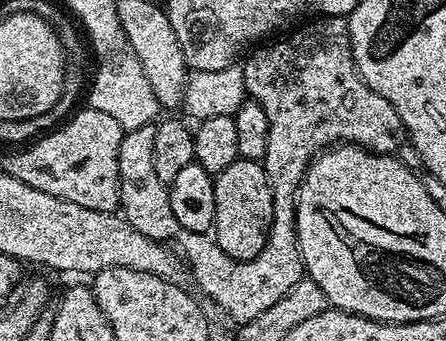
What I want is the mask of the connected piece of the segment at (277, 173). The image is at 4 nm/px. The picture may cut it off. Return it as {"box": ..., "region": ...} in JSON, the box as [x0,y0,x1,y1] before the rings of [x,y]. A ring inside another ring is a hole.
{"box":[118,16,408,325],"region":[[[319,16],[298,27],[293,29],[295,32],[291,36],[286,36],[283,40],[274,38],[255,47],[245,57],[246,64],[241,65],[247,97],[256,101],[264,110],[264,115],[268,117],[268,150],[264,167],[272,190],[274,209],[268,242],[264,250],[256,254],[256,258],[237,260],[224,254],[224,250],[220,250],[213,235],[204,232],[189,232],[178,227],[176,214],[172,214],[169,187],[162,184],[160,178],[156,178],[156,165],[152,158],[152,146],[156,142],[154,124],[140,126],[131,132],[123,131],[120,142],[118,155],[120,198],[118,202],[122,219],[130,223],[132,230],[140,230],[144,238],[163,242],[173,241],[177,251],[182,253],[182,259],[190,268],[196,288],[199,288],[220,311],[227,312],[239,325],[259,317],[264,310],[279,302],[280,298],[288,294],[304,277],[302,255],[298,249],[294,202],[298,199],[298,188],[302,185],[304,174],[315,156],[339,144],[356,144],[359,148],[367,148],[369,152],[394,154],[399,151],[397,148],[401,144],[405,145],[408,140],[404,122],[400,122],[400,114],[396,114],[396,106],[392,106],[388,98],[380,98],[380,94],[376,94],[376,90],[368,87],[364,78],[360,78],[356,70],[356,62],[352,58],[350,49],[350,25],[347,17]]]}

